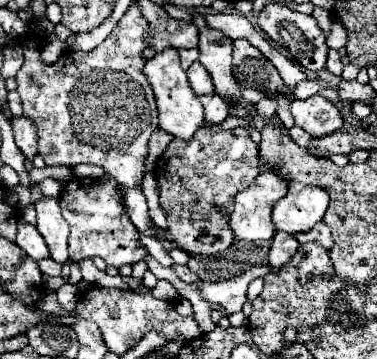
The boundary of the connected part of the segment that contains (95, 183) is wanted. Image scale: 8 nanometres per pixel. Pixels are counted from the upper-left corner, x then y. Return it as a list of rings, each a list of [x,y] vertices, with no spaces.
[[[73,178],[65,184],[61,196],[61,214],[71,226],[69,234],[69,260],[81,262],[83,258],[99,256],[107,262],[107,266],[121,268],[125,264],[135,264],[145,260],[147,250],[139,244],[135,226],[129,216],[123,212],[119,184],[103,178]]]

